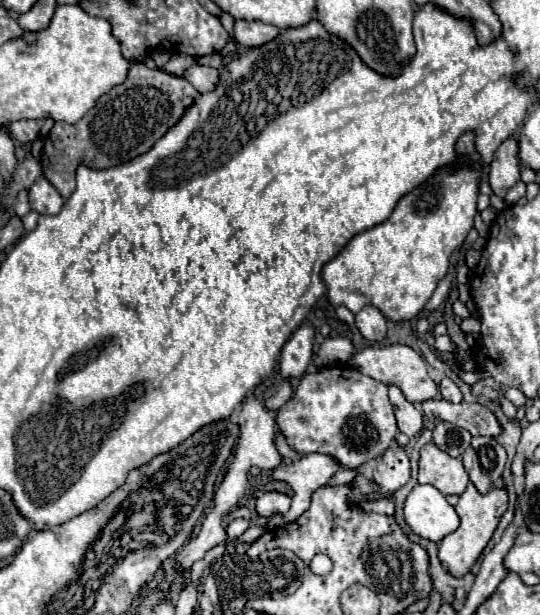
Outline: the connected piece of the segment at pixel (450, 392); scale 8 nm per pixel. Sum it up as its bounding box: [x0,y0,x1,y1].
[439,378,463,404]

